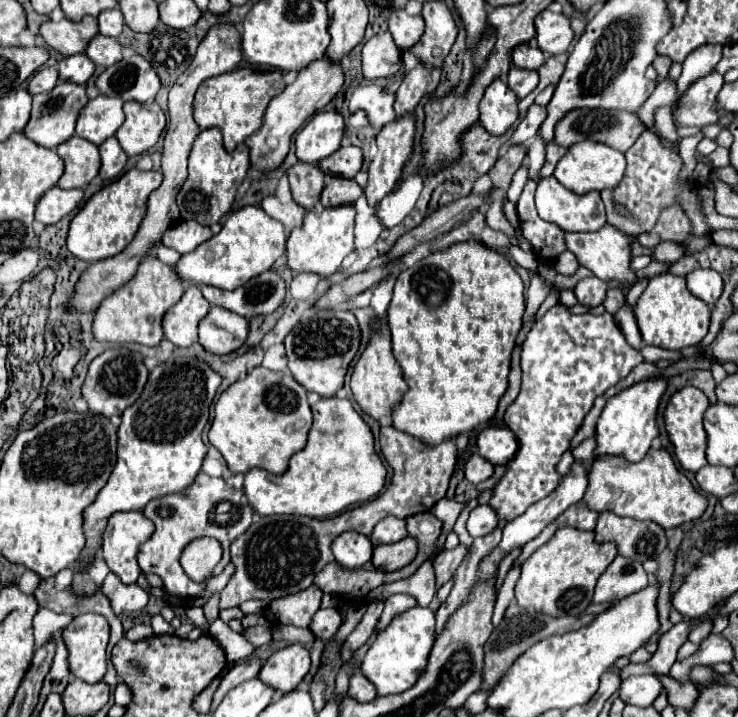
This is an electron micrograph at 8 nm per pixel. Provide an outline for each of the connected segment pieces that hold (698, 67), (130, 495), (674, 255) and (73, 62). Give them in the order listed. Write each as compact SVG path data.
M706 44L690 52L682 62L682 74L678 78L678 94L682 94L684 88L692 84L692 80L712 72L714 66L720 62L720 52L722 52L720 44Z
M182 356L168 360L150 370L142 396L124 410L122 424L118 426L118 462L108 484L96 496L96 502L84 510L84 536L86 544L74 564L72 592L76 596L92 596L100 588L90 578L90 568L98 560L102 536L108 518L120 510L142 510L152 498L182 492L198 474L206 456L202 430L208 422L210 402L222 384L222 376L214 372L204 360Z
M662 242L662 244L658 244L652 250L652 260L662 262L662 264L672 264L672 262L676 262L682 256L684 256L682 246L680 244L674 244L674 242Z
M86 54L66 56L58 64L58 74L62 82L86 84L86 80L94 74L94 62Z

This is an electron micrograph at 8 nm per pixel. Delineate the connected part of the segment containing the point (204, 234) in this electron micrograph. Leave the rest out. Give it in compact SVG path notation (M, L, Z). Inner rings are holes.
M180 220L164 232L161 242L180 254L186 254L210 238L212 238L212 230L208 226L202 226L196 220Z

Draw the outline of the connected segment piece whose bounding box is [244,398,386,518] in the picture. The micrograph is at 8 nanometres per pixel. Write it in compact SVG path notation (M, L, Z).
M320 398L312 406L312 412L314 424L308 434L308 444L290 458L290 468L284 474L276 476L262 468L252 468L244 474L244 494L256 514L328 518L352 504L372 500L382 490L386 468L374 450L370 426L354 410L352 402L346 398Z

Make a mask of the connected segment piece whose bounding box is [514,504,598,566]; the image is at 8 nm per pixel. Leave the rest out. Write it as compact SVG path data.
M574 504L572 508L568 508L568 512L562 512L554 522L550 522L550 524L542 530L542 534L536 536L536 540L528 542L528 544L522 548L522 552L520 552L520 556L516 558L514 566L522 566L522 564L530 558L530 554L532 554L536 548L540 548L544 542L548 542L548 540L554 536L554 532L556 532L558 528L562 528L562 526L572 526L572 528L580 528L580 530L594 530L596 520L598 520L598 512L588 510L584 504Z

